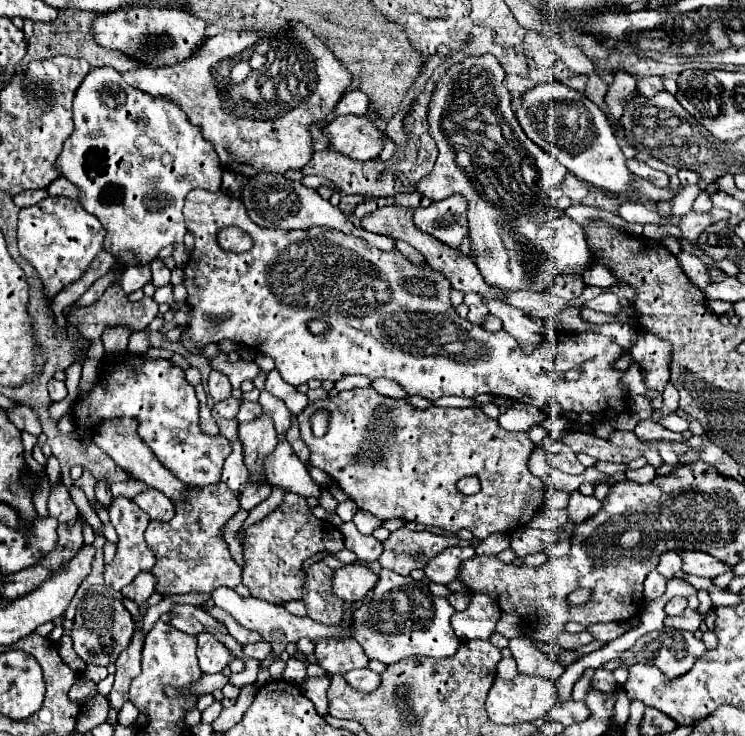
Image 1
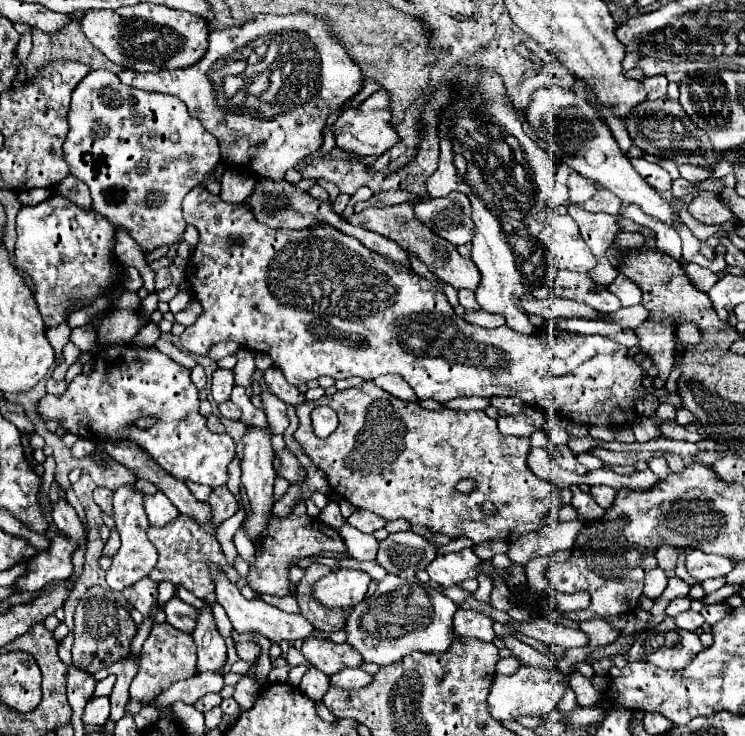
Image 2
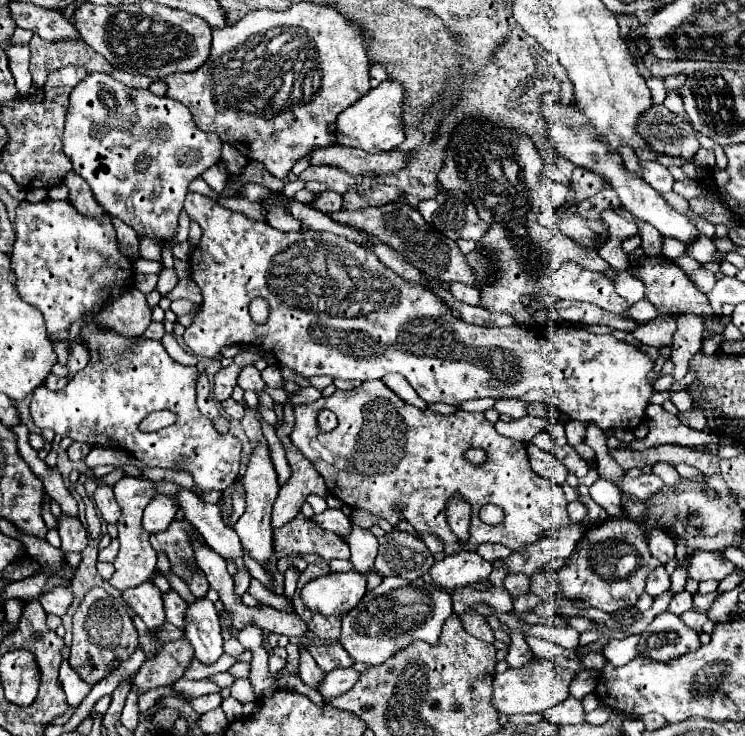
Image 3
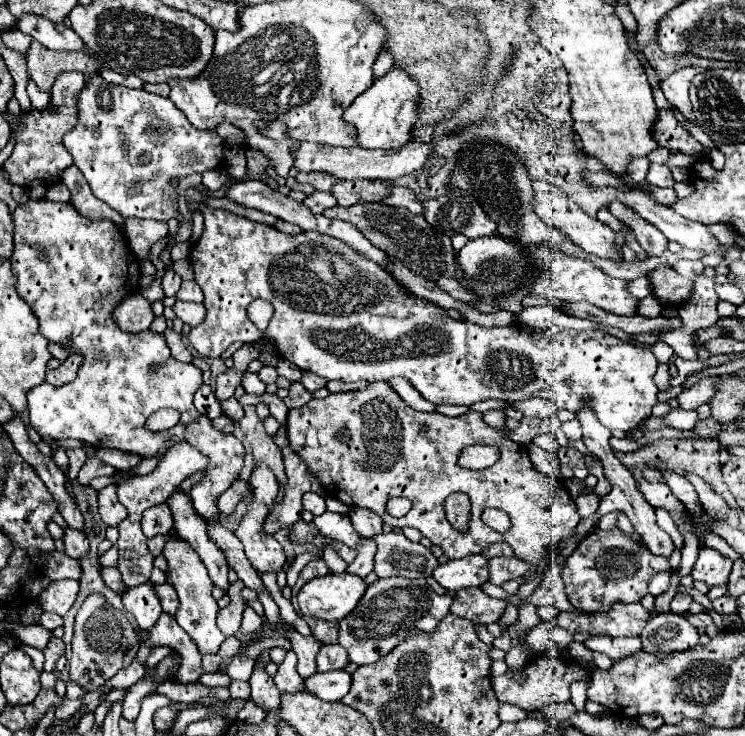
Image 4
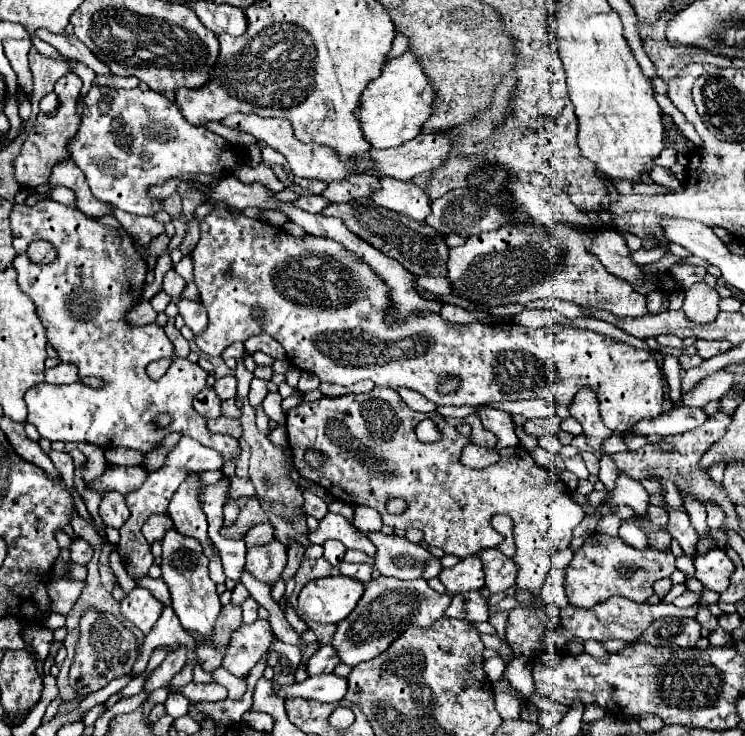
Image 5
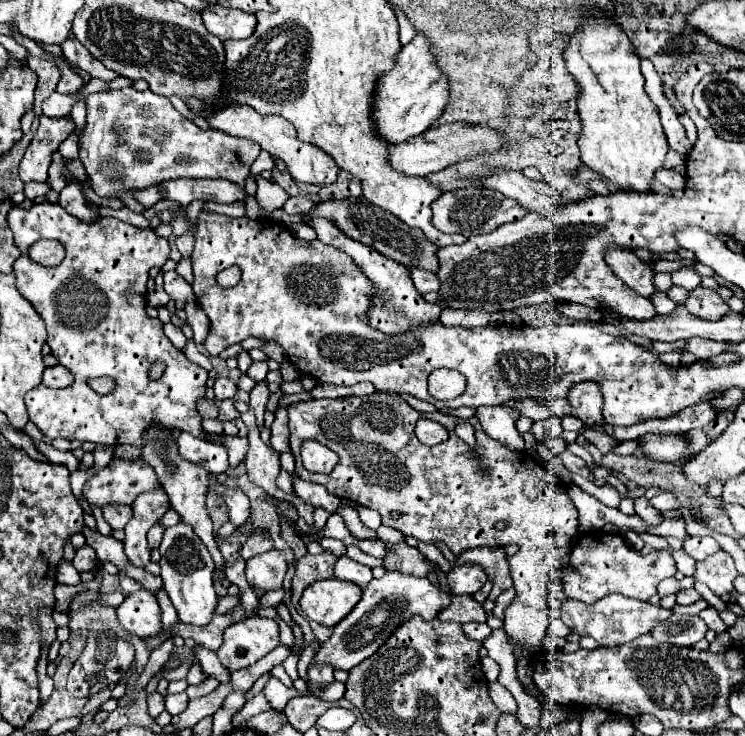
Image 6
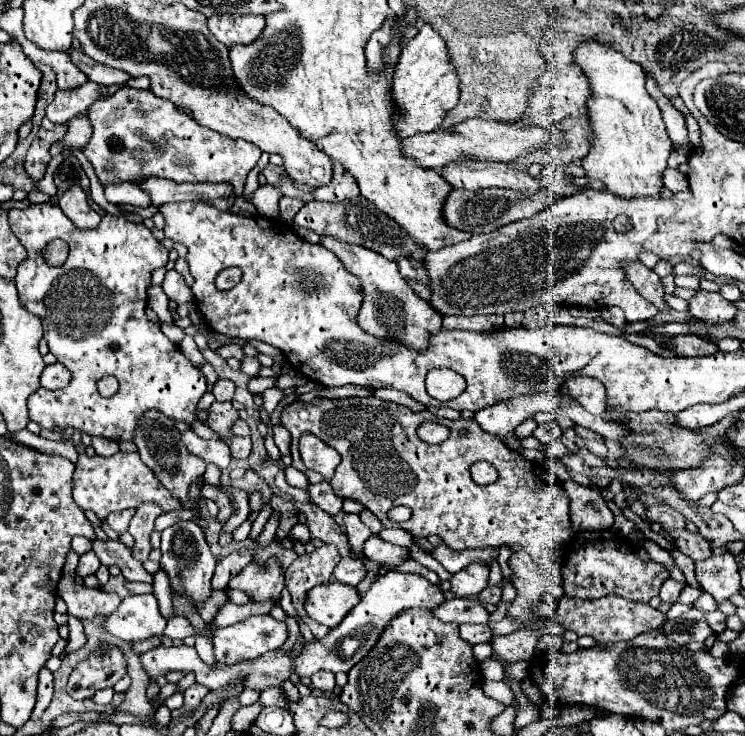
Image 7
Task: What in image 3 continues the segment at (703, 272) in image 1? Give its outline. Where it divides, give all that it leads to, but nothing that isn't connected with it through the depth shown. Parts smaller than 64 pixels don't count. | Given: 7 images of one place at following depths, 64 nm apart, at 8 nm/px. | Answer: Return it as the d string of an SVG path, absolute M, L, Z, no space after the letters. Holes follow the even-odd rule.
M704 268L692 272L690 278L692 278L692 282L696 284L696 288L700 288L700 292L704 292L704 294L708 294L708 292L714 288L714 284L716 284L714 274L708 272L708 270L704 270Z

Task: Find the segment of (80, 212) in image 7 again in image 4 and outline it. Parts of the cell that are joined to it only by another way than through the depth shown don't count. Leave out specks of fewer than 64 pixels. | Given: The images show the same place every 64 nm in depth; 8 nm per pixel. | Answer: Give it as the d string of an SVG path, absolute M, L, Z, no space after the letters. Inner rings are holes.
M62 182L54 184L46 192L46 200L52 200L52 202L70 202L70 190Z

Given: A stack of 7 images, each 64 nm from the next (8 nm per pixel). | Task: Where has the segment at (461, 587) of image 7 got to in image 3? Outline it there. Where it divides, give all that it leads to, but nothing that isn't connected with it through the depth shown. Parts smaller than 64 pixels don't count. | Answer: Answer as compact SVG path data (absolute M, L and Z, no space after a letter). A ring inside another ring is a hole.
M460 552L456 556L446 556L444 560L436 562L430 568L432 580L448 592L460 586L484 582L488 580L490 572L492 564L486 562L482 556L478 556L476 552Z

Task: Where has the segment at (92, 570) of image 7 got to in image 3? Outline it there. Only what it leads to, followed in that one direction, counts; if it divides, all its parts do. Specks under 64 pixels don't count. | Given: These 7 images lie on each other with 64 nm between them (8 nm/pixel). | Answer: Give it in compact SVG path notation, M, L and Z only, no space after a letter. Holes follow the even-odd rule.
M62 514L58 520L58 534L62 538L62 552L82 552L88 546L88 532L78 518L68 518Z

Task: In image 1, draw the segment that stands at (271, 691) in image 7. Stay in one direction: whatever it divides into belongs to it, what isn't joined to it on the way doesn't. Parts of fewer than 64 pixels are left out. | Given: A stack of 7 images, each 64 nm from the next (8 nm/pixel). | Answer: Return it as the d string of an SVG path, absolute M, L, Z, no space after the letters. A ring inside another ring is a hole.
M368 668L350 670L350 672L346 672L342 678L346 680L346 684L350 684L352 688L362 690L362 692L364 692L364 690L370 692L370 690L374 690L374 688L380 684L380 674L368 670Z

